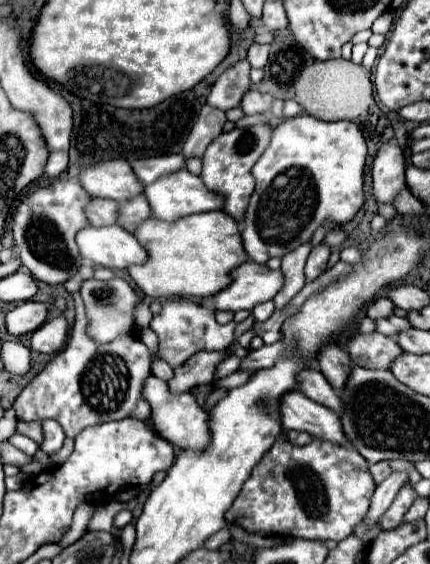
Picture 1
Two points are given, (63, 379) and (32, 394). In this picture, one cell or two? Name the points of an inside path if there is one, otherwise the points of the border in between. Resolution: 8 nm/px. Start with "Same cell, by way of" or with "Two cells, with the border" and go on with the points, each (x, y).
Same cell, by way of (40, 384)

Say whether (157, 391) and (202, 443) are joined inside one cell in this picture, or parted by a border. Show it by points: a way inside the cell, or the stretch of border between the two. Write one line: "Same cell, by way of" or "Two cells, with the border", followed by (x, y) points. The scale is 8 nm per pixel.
Same cell, by way of (185, 433)

